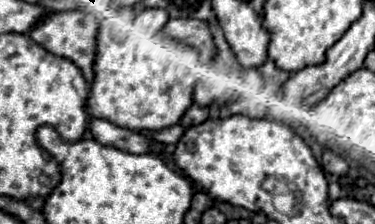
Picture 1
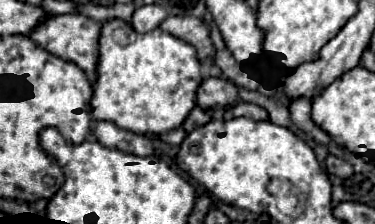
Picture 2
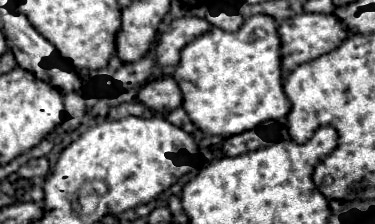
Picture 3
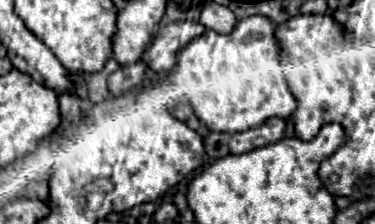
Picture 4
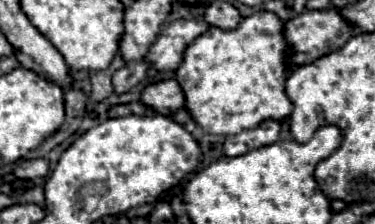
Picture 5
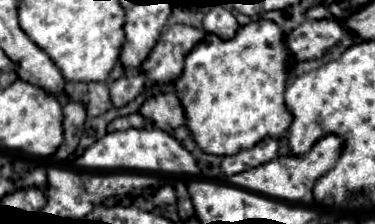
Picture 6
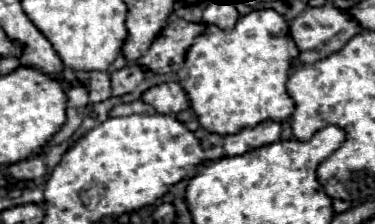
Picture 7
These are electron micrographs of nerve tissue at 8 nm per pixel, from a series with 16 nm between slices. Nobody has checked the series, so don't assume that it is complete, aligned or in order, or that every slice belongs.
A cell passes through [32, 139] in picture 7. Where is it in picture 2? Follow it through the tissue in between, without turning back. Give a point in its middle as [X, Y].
[369, 113]

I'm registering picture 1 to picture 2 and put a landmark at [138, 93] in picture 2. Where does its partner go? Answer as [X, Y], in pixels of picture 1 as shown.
[134, 91]

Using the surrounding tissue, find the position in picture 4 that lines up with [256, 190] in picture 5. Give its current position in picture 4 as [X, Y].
[261, 187]

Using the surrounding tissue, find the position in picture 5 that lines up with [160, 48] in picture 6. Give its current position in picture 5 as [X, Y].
[161, 42]

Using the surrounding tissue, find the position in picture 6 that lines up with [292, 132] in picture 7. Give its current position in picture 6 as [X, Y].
[290, 147]

